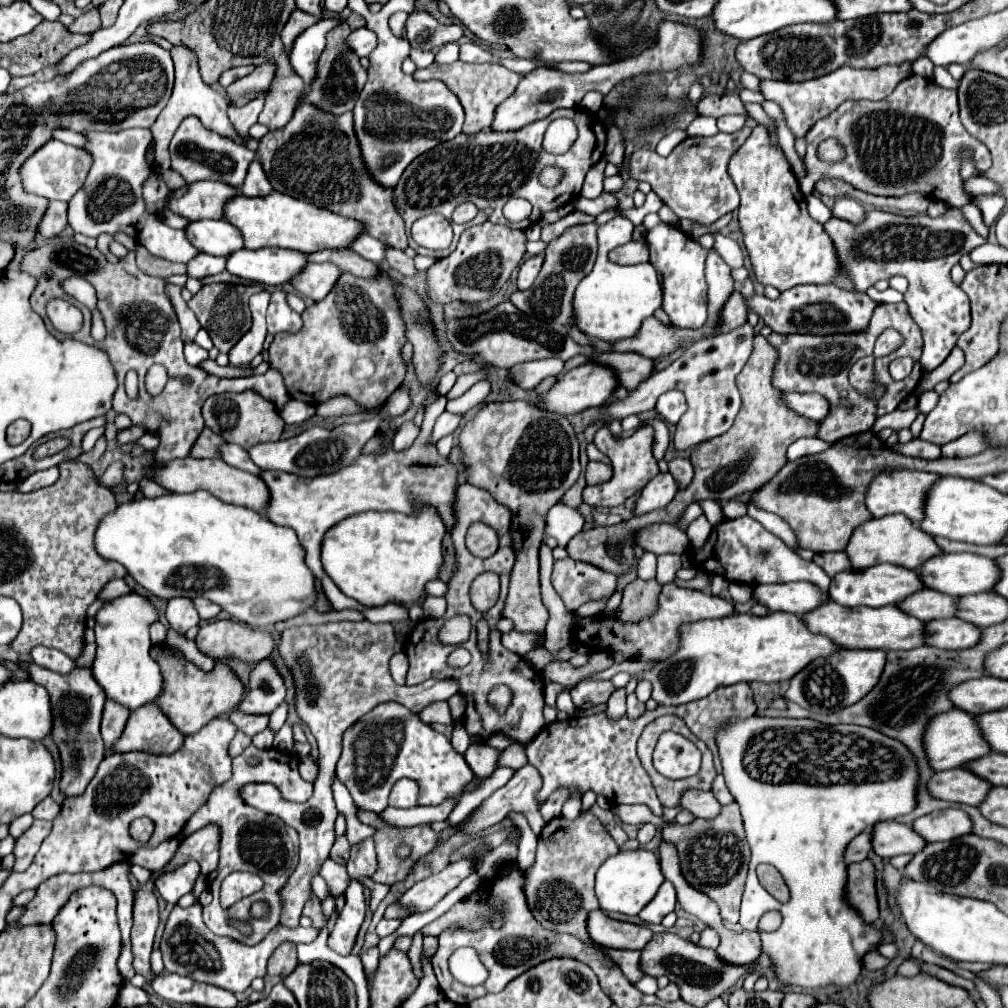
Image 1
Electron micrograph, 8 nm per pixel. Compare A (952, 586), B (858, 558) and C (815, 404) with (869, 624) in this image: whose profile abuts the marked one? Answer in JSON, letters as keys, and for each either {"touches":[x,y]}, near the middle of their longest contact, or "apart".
{"A":"apart","B":"apart","C":"apart"}

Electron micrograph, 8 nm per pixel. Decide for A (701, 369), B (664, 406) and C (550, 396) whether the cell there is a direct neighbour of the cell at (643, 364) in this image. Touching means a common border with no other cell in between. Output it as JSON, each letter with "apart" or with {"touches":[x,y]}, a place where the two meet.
{"A":{"touches":[642,381]},"B":"apart","C":{"touches":[607,367]}}

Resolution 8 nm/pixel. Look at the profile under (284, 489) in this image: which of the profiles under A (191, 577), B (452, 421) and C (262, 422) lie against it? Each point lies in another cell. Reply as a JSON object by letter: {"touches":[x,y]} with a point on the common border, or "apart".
{"A":{"touches":[297,540]},"B":{"touches":[432,429]},"C":"apart"}

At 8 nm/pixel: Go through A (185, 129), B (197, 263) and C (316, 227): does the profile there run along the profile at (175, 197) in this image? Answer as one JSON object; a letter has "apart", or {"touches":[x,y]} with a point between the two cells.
{"A":{"touches":[216,181]},"B":"apart","C":{"touches":[227,202]}}

